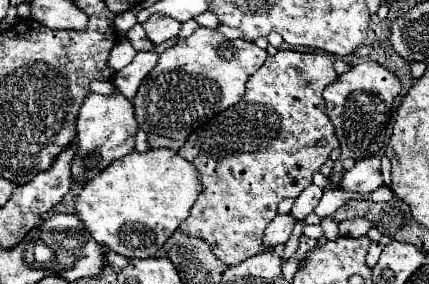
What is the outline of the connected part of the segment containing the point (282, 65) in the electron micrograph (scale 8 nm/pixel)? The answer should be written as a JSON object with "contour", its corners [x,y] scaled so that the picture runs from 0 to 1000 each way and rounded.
{"contour":[[[653,169],[643,197],[629,197],[606,246],[583,268],[569,345],[448,465],[434,507],[415,528],[424,556],[452,577],[471,627],[471,676],[462,683],[438,768],[420,789],[420,810],[438,831],[480,845],[499,901],[522,930],[559,930],[578,901],[625,880],[611,866],[611,831],[643,761],[648,711],[662,697],[690,697],[727,641],[732,599],[741,599],[769,556],[769,535],[793,514],[751,345],[755,303],[788,275],[774,225],[779,204],[769,204],[769,190]]]}

